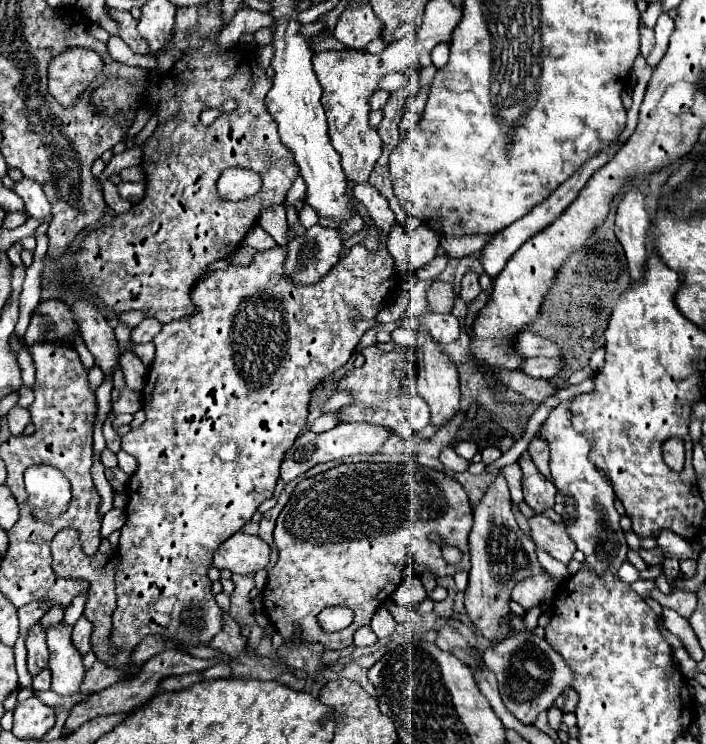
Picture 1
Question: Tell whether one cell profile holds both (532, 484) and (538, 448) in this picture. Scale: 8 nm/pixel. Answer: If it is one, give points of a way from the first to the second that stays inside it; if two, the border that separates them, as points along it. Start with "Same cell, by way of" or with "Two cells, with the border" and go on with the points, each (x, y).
Two cells, with the border (527, 451), (535, 467), (547, 479), (551, 479)

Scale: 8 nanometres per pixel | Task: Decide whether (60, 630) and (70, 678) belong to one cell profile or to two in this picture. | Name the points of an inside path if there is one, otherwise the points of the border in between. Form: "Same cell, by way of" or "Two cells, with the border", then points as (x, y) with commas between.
Same cell, by way of (62, 653)

